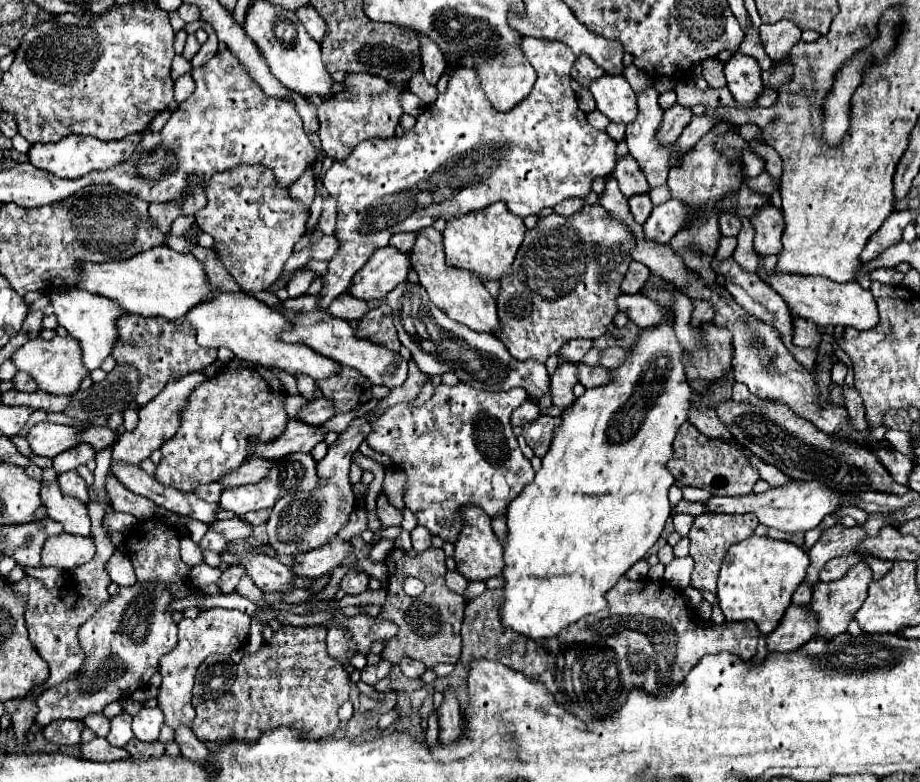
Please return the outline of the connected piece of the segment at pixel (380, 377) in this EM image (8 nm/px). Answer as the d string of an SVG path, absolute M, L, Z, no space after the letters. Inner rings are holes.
M313 309L307 313L299 313L295 321L289 321L291 329L281 333L281 341L285 343L305 343L313 351L341 363L347 367L357 369L361 375L365 375L373 385L387 385L387 387L397 387L401 381L407 379L407 361L399 355L393 353L381 345L375 345L367 339L355 337L355 329L349 327L345 319L337 319L321 309Z

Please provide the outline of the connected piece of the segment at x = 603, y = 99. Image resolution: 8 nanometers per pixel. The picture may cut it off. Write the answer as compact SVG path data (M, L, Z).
M603 75L591 81L589 91L597 109L615 123L631 123L637 115L637 95L621 75Z

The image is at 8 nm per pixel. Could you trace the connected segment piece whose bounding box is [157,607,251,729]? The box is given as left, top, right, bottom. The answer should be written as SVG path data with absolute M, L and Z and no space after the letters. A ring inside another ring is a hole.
M207 609L201 611L199 617L195 619L181 619L179 621L179 643L177 647L161 657L159 661L159 673L163 677L161 687L159 687L159 709L165 713L165 723L173 729L179 725L191 725L195 717L195 707L191 703L191 689L193 689L193 679L197 673L197 667L209 657L211 653L223 653L229 655L231 651L243 647L247 633L249 633L249 623L251 617L247 613L241 613L237 609Z

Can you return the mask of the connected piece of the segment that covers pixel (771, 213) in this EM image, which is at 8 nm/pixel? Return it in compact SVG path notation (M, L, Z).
M765 205L765 209L757 209L751 217L755 227L753 247L759 255L777 255L781 253L781 233L785 229L785 219L775 205Z

